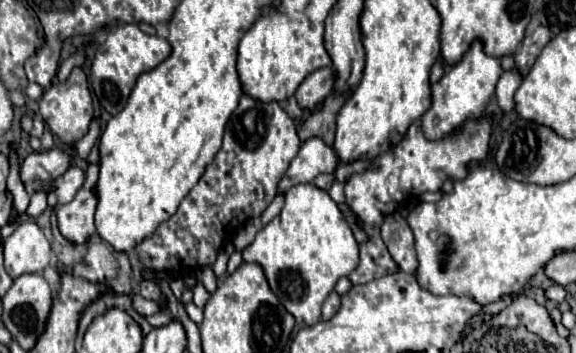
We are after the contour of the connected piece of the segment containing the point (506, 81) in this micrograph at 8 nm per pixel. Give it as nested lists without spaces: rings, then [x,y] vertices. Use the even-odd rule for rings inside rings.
[[[516,69],[502,73],[502,77],[500,77],[498,85],[496,85],[496,99],[498,99],[498,105],[500,105],[502,111],[514,109],[512,99],[514,99],[516,89],[520,87],[520,83],[522,83],[522,77],[520,77],[520,73]]]

